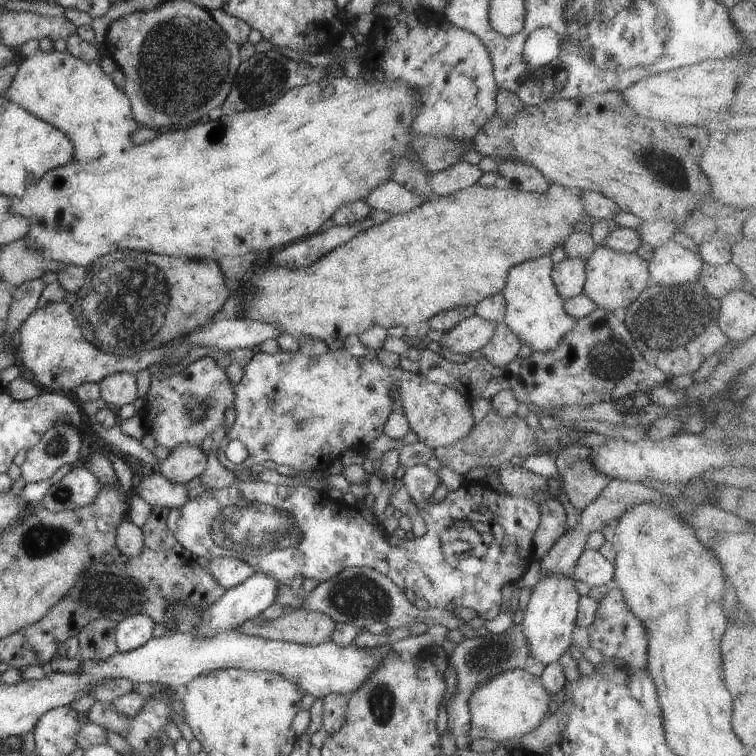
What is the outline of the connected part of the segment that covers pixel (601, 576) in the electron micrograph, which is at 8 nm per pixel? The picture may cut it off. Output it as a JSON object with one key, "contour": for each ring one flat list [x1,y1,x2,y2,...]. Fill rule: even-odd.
{"contour":[[585,549,574,566,573,578,590,587,609,587,613,584,614,564,609,562,600,551]]}

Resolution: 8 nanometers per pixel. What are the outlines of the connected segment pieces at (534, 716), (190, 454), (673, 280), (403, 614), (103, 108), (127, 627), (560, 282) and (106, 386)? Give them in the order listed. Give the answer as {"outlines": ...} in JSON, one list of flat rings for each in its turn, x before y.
{"outlines":[[[515,668,508,672,500,672,480,684,472,692,468,706,471,714,468,740,488,738,496,742,504,740,520,740,522,736,536,730,547,717,553,696,544,688,542,679,532,675,526,669]],[[180,444,170,451,157,465,157,469,170,482,192,484,206,470,208,456,201,446]],[[673,239,653,248,649,260,651,280,662,287,696,283,702,268,704,262,700,256]],[[352,567,340,571,336,576,321,582,314,590,305,595,301,608,307,612,327,614,337,623,348,623,365,629,368,624,384,622,388,631,402,628,412,623,424,622,430,625,442,624,449,630,460,628,464,621,456,618,444,608,429,607,420,609,410,603,404,590,381,572,368,567]],[[54,48,49,51,40,49,20,62,14,80,6,90,6,97,13,103,19,104,36,118,48,122,50,126,66,132,65,135,70,136,76,146,76,160,94,160,112,148,118,148,118,150,130,148,132,146,130,134,138,128,130,100,112,81,112,77,100,68,100,62,101,60,84,62,68,52,58,52]],[[132,614,117,623,115,641,120,652,130,652,153,637,155,622,146,614]],[[568,258,554,263,552,280,563,299,583,293,586,282,586,261,583,258]],[[129,372,110,374,99,382,100,396,107,404,121,408,138,398,136,376]]]}

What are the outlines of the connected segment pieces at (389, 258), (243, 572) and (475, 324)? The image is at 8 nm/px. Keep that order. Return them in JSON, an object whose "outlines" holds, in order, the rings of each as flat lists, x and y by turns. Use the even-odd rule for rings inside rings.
{"outlines":[[[478,183,469,186,468,188,459,190,450,196,436,197,431,201,416,206,406,212,392,215,386,222,373,224,370,228,358,232,356,236,352,236,350,242,346,242,344,246,328,252,326,256,322,256,320,260,316,260,314,264,306,266,306,268,298,268,298,270,288,270,286,266,274,266,272,263,269,267,258,274,258,272,250,272,242,280,233,281,226,278,226,284,232,292,240,292,240,288,252,288,256,292,256,296,248,296,248,300,244,300,244,304,248,304,248,308,244,308,244,319,260,320,267,322,276,322,286,334,292,337,310,336,310,338,320,338,320,340,328,340,328,338,345,339,350,334,362,334,372,326,380,325,384,328,392,328,393,326,409,327,410,325,418,324,422,321,427,321,439,312,450,310,460,306,476,306,480,300,496,293,501,293,506,286,506,277,511,268,517,264,522,264,527,260,534,260,541,256,550,256,554,248,562,246,565,240,574,232,574,226,580,221,586,221,588,213,584,208,584,200,582,200,582,191,578,189,566,188,562,185,550,184,550,188,546,192,528,192,515,189,514,187,500,189,497,187,486,187]],[[216,557,209,561,208,571,225,589,235,587,250,578,256,569,234,557]],[[474,314,445,332,439,344,454,354,470,354,490,342,496,332,496,325]]]}

